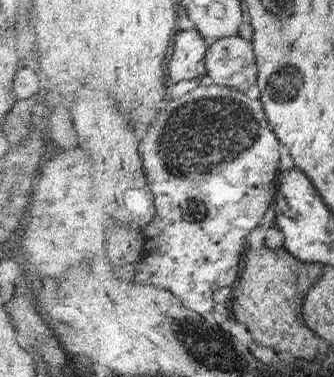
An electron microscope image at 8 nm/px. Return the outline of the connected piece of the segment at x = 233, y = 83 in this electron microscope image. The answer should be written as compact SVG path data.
M236 35L218 39L209 47L206 58L207 80L239 91L259 84L261 70L255 43Z

